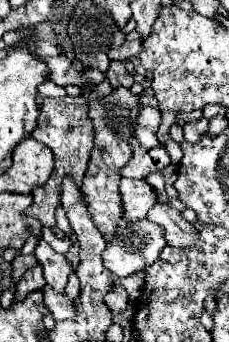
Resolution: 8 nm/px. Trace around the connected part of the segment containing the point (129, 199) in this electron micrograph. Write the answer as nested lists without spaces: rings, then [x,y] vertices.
[[[121,178],[119,184],[121,202],[123,202],[123,220],[135,222],[147,216],[149,208],[155,204],[155,190],[145,180],[133,180],[133,178]]]

